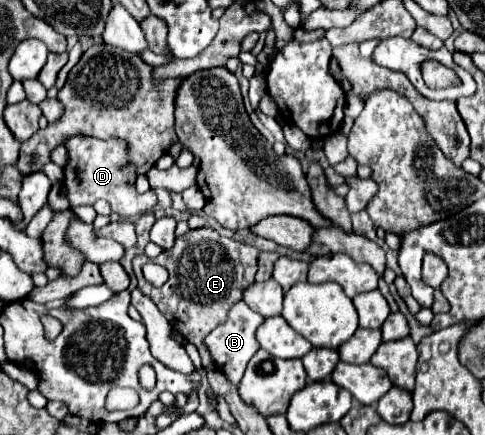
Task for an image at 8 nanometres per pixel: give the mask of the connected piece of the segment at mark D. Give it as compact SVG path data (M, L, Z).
M73 136L67 140L69 150L69 162L65 166L65 188L71 202L71 208L81 204L95 204L99 198L107 200L113 208L113 212L121 214L123 218L131 214L141 214L147 208L153 208L157 198L149 190L145 194L137 194L135 184L129 184L129 180L135 180L135 168L127 162L127 150L123 140L97 140L97 138L85 138L85 136Z

